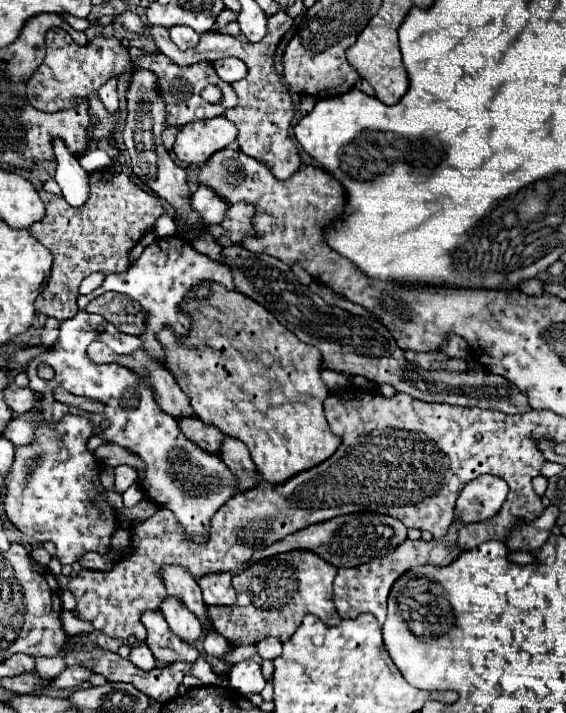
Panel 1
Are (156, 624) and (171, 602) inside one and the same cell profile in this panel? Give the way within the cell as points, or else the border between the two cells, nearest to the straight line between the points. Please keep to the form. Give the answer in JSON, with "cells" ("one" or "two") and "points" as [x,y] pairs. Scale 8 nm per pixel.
{"cells":"two","points":[[160,610],[164,614],[164,619],[168,622],[170,631],[182,639],[182,641],[194,644]]}

